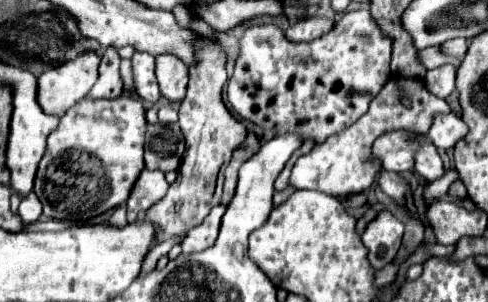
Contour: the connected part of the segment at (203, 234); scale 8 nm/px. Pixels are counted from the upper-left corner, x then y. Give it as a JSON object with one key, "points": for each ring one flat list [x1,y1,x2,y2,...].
{"points":[[219,204,209,212,209,216,197,228,189,230,189,234,181,242,183,254,193,254,193,252,201,252,201,250,209,248,217,240,223,214,225,214,225,206]]}

